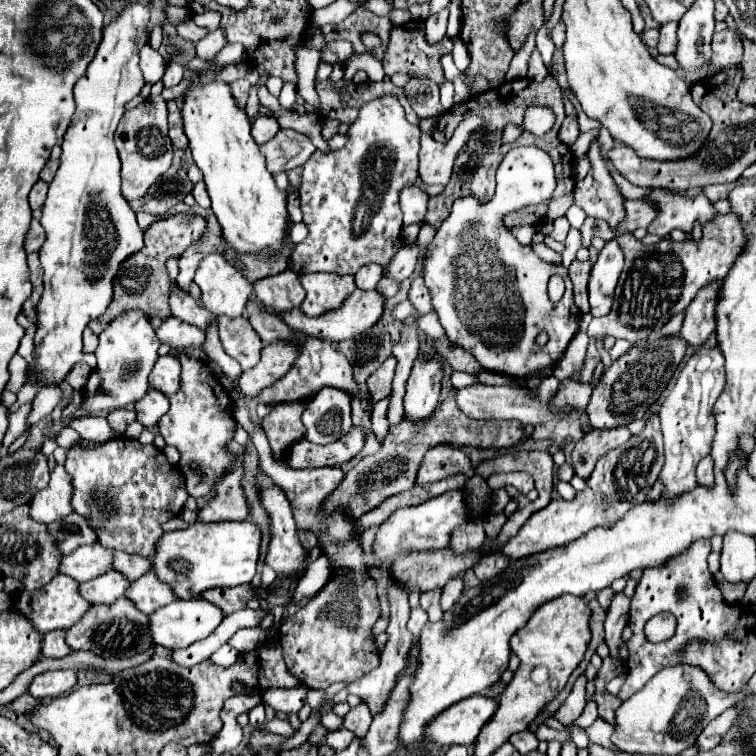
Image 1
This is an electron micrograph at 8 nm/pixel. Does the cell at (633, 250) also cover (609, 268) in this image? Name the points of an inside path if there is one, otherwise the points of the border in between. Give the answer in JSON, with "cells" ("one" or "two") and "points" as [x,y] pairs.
{"cells":"two","points":[[594,318],[605,317],[611,311],[615,290],[624,268],[624,256],[615,240]]}

